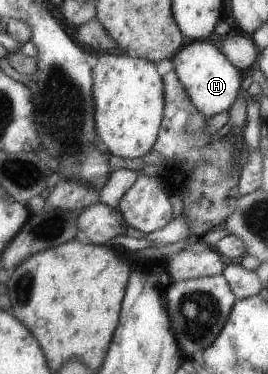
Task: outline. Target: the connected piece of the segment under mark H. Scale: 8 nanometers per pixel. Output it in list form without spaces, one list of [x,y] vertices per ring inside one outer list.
[[[205,40],[186,41],[170,60],[190,100],[205,117],[212,118],[234,104],[245,73],[238,70],[216,44]]]

